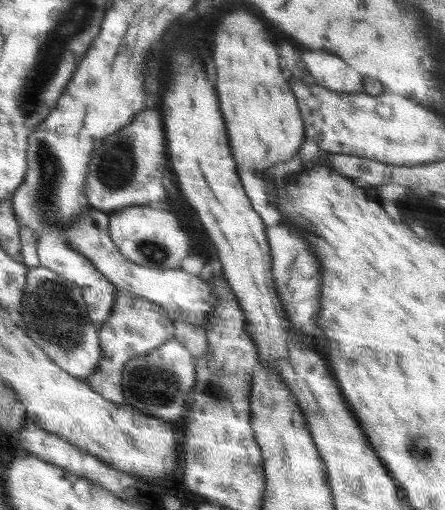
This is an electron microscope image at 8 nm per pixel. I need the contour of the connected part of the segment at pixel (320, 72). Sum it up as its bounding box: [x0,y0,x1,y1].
[301,51,364,92]

